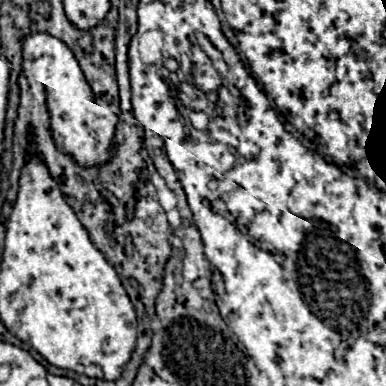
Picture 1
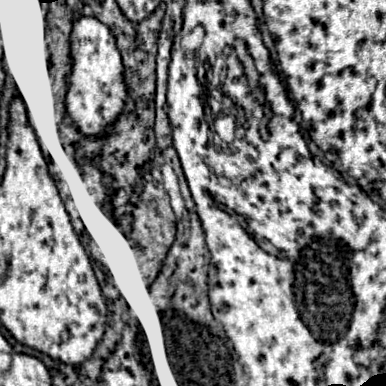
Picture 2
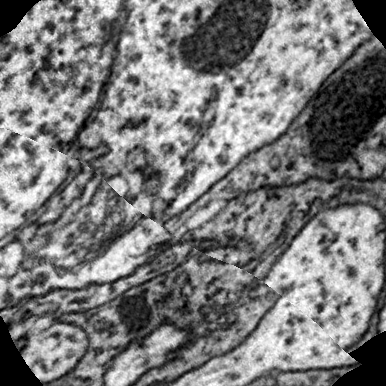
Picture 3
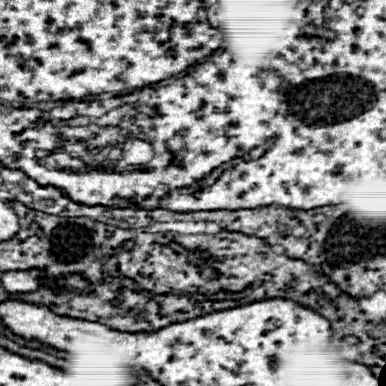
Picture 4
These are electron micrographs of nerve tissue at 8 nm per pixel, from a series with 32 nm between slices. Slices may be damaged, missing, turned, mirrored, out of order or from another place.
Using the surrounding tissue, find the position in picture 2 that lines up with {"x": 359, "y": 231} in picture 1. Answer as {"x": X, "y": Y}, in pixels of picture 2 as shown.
{"x": 378, "y": 252}

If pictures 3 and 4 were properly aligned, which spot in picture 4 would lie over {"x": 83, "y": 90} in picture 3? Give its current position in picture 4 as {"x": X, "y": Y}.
{"x": 174, "y": 55}

